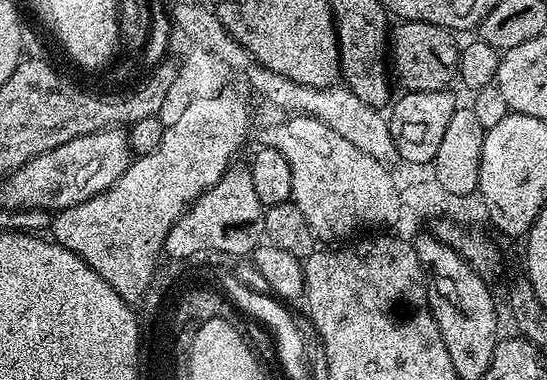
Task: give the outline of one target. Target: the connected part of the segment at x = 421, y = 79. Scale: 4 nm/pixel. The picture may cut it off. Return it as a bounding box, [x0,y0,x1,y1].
[390,21,460,91]

